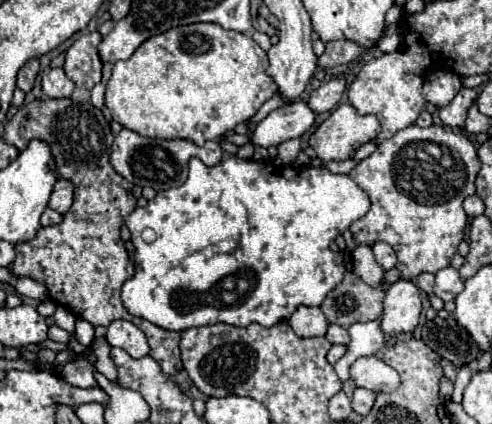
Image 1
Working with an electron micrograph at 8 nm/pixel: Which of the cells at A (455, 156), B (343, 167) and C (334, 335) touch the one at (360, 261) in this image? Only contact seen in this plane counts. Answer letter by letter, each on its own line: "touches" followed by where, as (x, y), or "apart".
A: touches (365, 243)
B: apart
C: apart

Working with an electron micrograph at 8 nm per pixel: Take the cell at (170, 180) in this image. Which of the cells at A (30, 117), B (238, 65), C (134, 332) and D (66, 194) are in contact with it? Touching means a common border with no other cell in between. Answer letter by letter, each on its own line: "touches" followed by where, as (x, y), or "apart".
A: touches (116, 171)
B: touches (169, 139)
C: apart
D: apart

